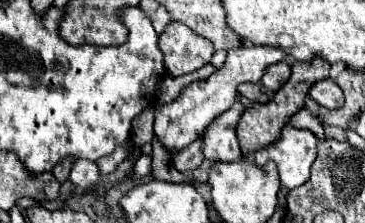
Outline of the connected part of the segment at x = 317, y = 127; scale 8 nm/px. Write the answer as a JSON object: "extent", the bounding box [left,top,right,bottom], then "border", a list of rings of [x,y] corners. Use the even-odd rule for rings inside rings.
{"extent":[289,108,325,140],"border":[[[301,108],[297,114],[293,114],[293,116],[289,118],[289,124],[291,124],[291,126],[297,126],[297,128],[307,128],[307,130],[311,130],[319,140],[325,136],[323,122],[317,120],[307,108]]]}

